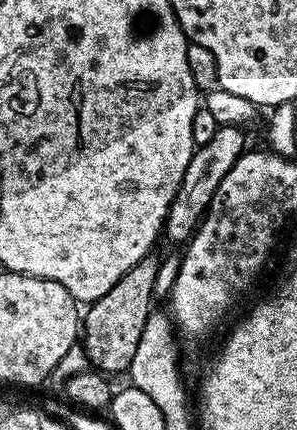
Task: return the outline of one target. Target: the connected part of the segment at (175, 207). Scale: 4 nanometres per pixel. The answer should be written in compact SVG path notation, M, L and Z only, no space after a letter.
M220 126L217 132L213 132L213 140L209 140L209 144L198 147L191 155L189 168L185 168L185 176L173 196L167 218L163 221L164 239L168 238L173 245L180 245L179 247L191 241L191 237L199 229L203 215L211 206L213 196L217 192L217 184L225 180L229 168L233 168L233 164L237 164L237 160L245 153L248 143L246 144L247 138L243 134L246 133L238 126Z

